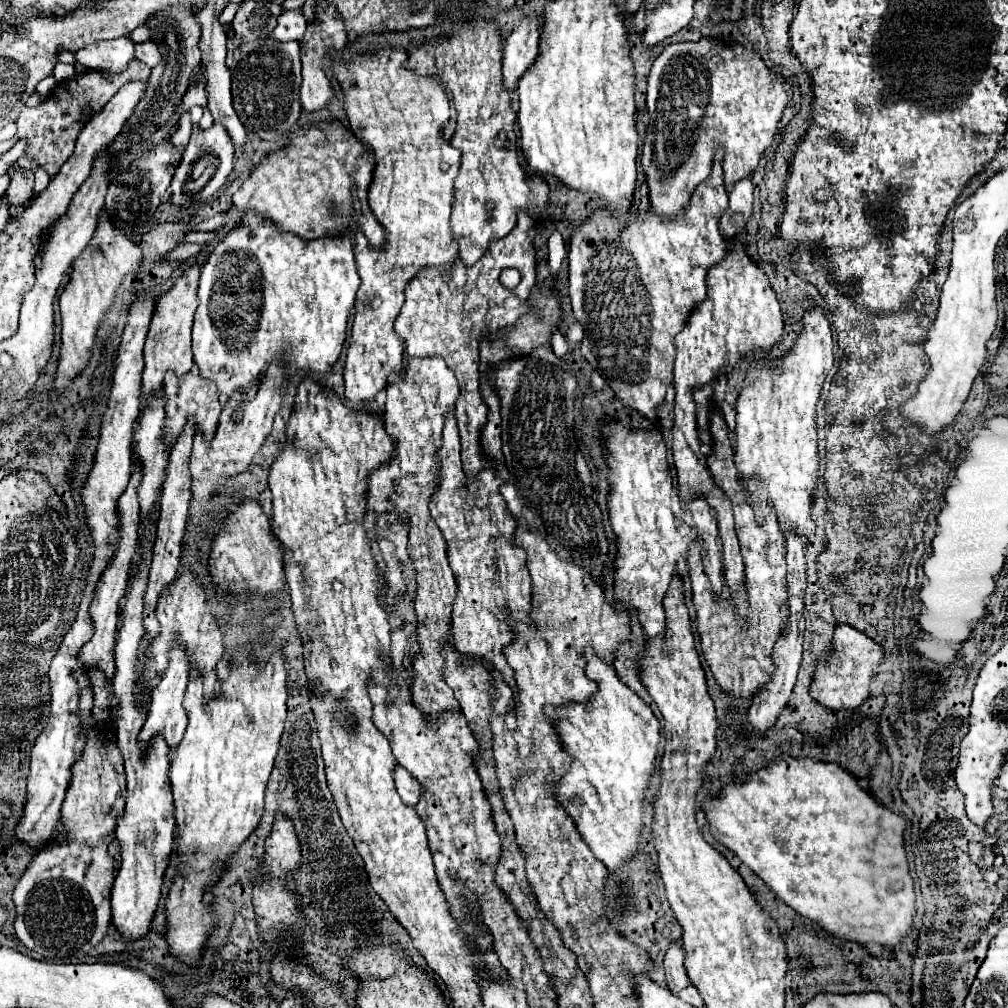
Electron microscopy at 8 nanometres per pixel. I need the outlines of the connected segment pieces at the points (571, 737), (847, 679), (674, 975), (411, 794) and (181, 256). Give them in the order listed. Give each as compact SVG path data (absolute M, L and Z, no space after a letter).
M586 650L586 674L588 678L598 682L598 694L586 702L586 704L566 704L566 706L546 706L546 716L556 724L558 734L562 738L564 748L574 756L570 772L560 780L558 796L562 800L568 800L570 796L584 798L582 806L566 804L566 812L574 818L578 824L578 830L582 832L584 840L588 842L590 850L598 860L606 864L610 872L616 872L618 868L624 868L638 856L638 846L642 840L642 816L644 816L644 804L646 804L646 790L648 780L654 774L654 762L658 754L660 744L660 722L652 714L650 706L646 706L626 684L622 684L614 672L612 666L606 666L594 652Z
M838 624L834 630L834 656L820 660L814 674L814 684L810 694L826 708L832 710L852 710L862 706L870 698L870 684L876 676L876 668L884 662L882 646L876 644L866 634L858 632L848 624Z
M678 940L670 942L670 948L666 950L666 956L664 956L664 972L666 972L668 988L674 994L678 994L686 984L690 984L684 970L684 958L686 958L684 946Z
M398 766L396 768L396 790L408 806L416 806L420 800L420 794L422 794L422 784L410 772L406 772L402 766Z
M181 244L166 254L166 260L183 261L196 256L201 250L201 244Z

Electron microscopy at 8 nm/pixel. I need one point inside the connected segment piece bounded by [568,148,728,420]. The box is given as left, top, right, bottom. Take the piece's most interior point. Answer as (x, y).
(633, 284)

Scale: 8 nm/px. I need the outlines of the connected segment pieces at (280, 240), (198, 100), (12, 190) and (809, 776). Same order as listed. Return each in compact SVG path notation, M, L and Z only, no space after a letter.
M246 212L242 222L224 238L218 242L218 246L212 250L208 262L202 268L200 274L200 286L198 286L198 300L200 306L196 310L194 316L194 326L192 326L192 346L194 346L194 362L200 370L200 374L206 380L216 382L218 386L218 394L220 398L230 398L236 390L244 390L248 394L248 400L256 394L258 390L258 380L264 378L266 368L270 366L270 362L274 360L274 356L280 356L282 368L284 368L284 378L288 380L290 376L296 374L296 370L304 370L304 372L318 372L318 374L328 374L332 370L332 366L338 362L342 344L346 340L346 322L348 316L354 308L354 298L360 286L360 278L356 274L356 262L354 262L354 252L352 252L352 242L350 236L344 238L320 238L320 240L302 240L294 234L286 234L286 232L278 232L274 228L274 224L270 220L266 220L262 214L254 214L254 212Z
M202 66L198 68L198 82L190 86L190 90L186 92L178 116L182 116L186 110L190 110L192 106L206 106L206 94L204 94L204 78L202 78Z
M16 170L6 190L10 206L26 206L28 200L32 198L32 186L34 186L34 174L26 170Z
M780 756L768 768L758 770L748 782L728 784L718 798L714 798L712 802L706 800L704 810L706 810L706 818L710 824L712 836L720 844L730 848L742 860L742 864L746 864L756 876L760 876L766 882L766 886L776 894L778 900L782 900L784 904L794 908L794 912L798 912L800 916L818 924L828 934L832 934L840 940L850 940L850 942L858 942L858 944L870 944L870 942L880 944L888 950L896 950L900 946L900 942L904 940L904 936L908 934L908 930L914 922L914 914L916 914L916 894L914 894L914 880L912 880L910 868L908 868L906 844L904 844L906 822L898 814L890 812L884 804L880 804L870 792L860 788L856 784L856 778L850 772L846 772L844 768L840 768L838 764L826 764L826 762L818 762L812 758Z

